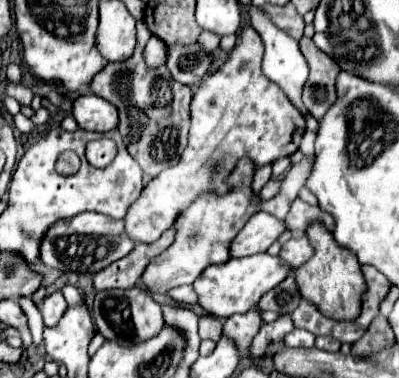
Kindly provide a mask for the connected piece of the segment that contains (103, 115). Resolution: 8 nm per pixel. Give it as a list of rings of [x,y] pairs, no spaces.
[[[94,93],[74,97],[72,117],[76,119],[78,127],[86,129],[86,131],[106,133],[110,129],[116,129],[116,125],[118,125],[116,107]]]

